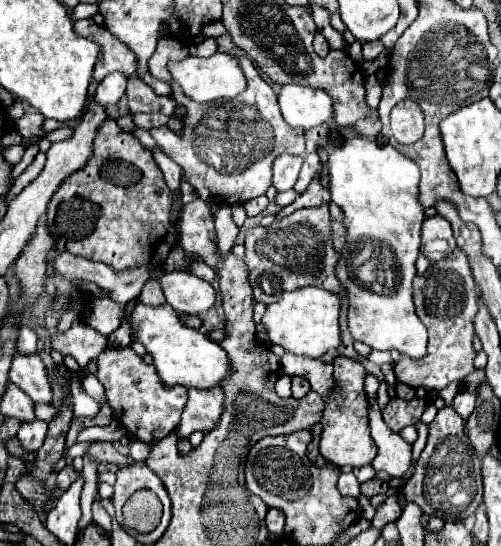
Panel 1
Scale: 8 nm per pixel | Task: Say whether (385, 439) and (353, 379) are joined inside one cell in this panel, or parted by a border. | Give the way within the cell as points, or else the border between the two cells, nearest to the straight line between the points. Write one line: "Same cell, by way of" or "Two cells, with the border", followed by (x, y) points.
Two cells, with the border (368, 374), (365, 378), (364, 389), (369, 397), (370, 435), (373, 437), (374, 443), (378, 448), (377, 455), (373, 462), (371, 462), (371, 465)

